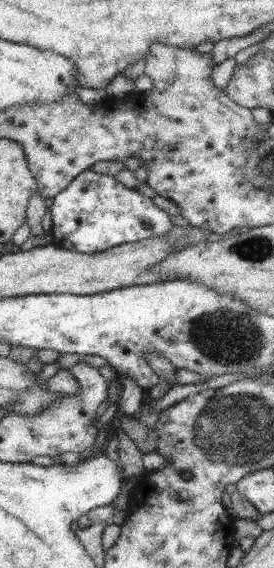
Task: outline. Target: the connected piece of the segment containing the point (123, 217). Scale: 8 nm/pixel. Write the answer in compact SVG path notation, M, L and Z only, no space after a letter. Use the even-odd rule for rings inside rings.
M91 169L80 172L59 194L52 198L49 214L49 233L57 247L93 254L102 250L157 238L173 227L169 215L141 195L117 182L111 175Z

